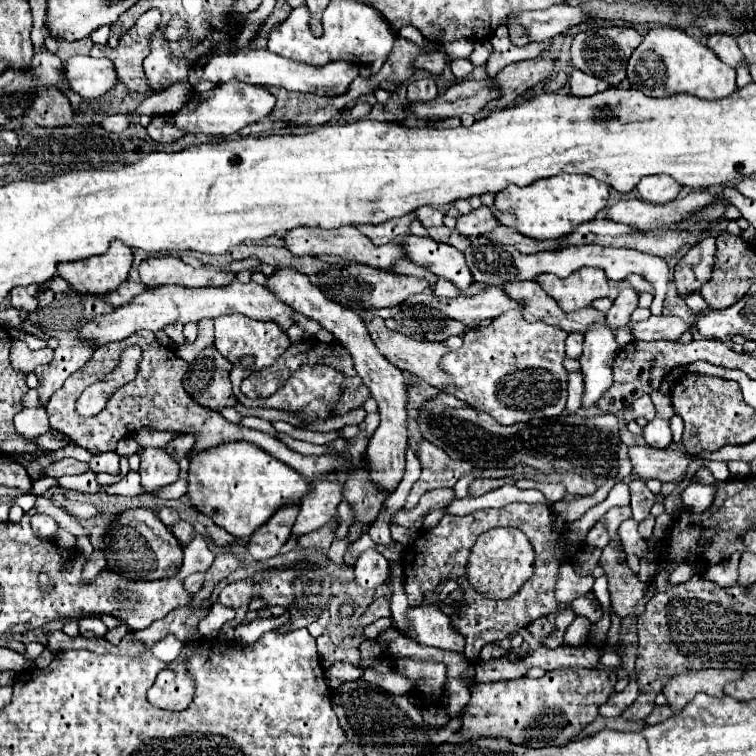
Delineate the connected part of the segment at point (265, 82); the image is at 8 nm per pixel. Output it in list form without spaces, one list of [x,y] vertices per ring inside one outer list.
[[[251,48],[215,56],[209,60],[209,64],[204,67],[203,71],[202,79],[213,82],[213,84],[241,80],[241,82],[257,84],[257,86],[283,86],[287,90],[313,92],[317,96],[341,96],[343,92],[347,92],[349,84],[359,76],[359,66],[345,62],[345,60],[333,60],[331,64],[325,64],[323,68],[313,68],[311,64],[303,64],[299,60],[287,60],[269,50],[251,50]]]

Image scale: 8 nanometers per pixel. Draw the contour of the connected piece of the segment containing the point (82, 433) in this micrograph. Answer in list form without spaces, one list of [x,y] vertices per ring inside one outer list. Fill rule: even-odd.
[[[147,330],[131,334],[123,342],[113,342],[113,344],[99,346],[95,350],[95,356],[91,356],[91,360],[87,360],[87,364],[79,372],[73,372],[65,380],[63,388],[57,390],[55,396],[49,400],[47,416],[49,416],[51,428],[61,432],[61,434],[65,434],[77,446],[89,450],[91,454],[111,452],[111,450],[117,448],[117,442],[121,438],[133,434],[135,430],[139,430],[143,426],[149,426],[149,428],[155,428],[155,430],[175,430],[175,432],[181,432],[181,434],[197,434],[197,442],[195,442],[193,452],[201,452],[201,450],[207,450],[211,446],[225,444],[225,442],[237,442],[237,440],[253,442],[259,448],[263,448],[265,452],[269,452],[271,456],[275,456],[277,460],[281,460],[287,466],[295,468],[307,480],[313,480],[317,476],[325,476],[325,474],[345,466],[345,462],[339,456],[331,456],[331,454],[303,456],[303,454],[297,454],[297,452],[289,450],[283,442],[279,442],[277,438],[273,438],[273,436],[269,436],[265,432],[231,424],[219,412],[211,412],[211,408],[203,408],[201,404],[195,404],[195,400],[191,400],[191,396],[187,396],[187,392],[183,388],[183,374],[187,372],[187,366],[189,364],[185,360],[181,360],[175,352],[159,346],[155,342],[155,334],[147,332]],[[131,344],[139,344],[141,350],[143,350],[143,360],[139,364],[137,380],[133,380],[131,384],[119,388],[119,392],[115,392],[109,398],[107,408],[101,410],[97,416],[81,418],[77,414],[77,410],[75,410],[75,402],[81,396],[81,392],[87,386],[91,386],[93,382],[101,380],[111,370],[115,370],[115,366],[119,364],[119,354]]]

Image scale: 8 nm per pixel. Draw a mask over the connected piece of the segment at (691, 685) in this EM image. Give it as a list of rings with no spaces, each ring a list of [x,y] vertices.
[[[691,670],[673,676],[665,688],[663,694],[667,698],[667,704],[675,708],[677,712],[683,710],[699,692],[705,692],[715,698],[723,698],[723,686],[731,680],[741,678],[743,672],[739,670]]]

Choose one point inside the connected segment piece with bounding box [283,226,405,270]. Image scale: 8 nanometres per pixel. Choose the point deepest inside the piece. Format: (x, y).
(347, 242)

